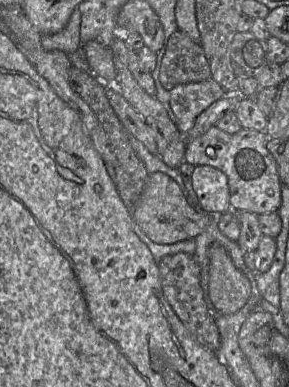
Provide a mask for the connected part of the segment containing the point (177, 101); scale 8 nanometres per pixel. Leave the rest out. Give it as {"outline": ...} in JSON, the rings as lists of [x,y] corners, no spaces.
{"outline":[[[212,78],[202,82],[177,85],[169,91],[169,105],[180,133],[188,133],[196,118],[225,95]]]}

